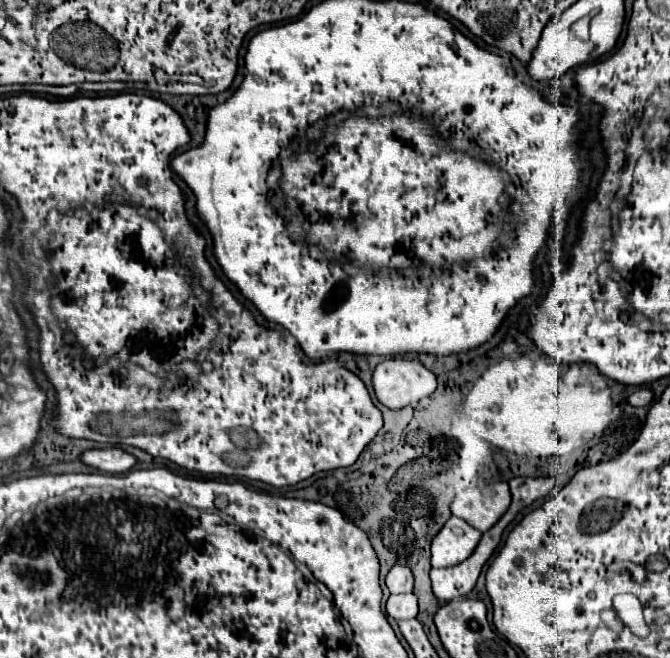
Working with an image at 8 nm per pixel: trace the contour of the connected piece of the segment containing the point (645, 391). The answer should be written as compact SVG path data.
M639 388L637 392L633 392L633 394L627 396L627 402L631 406L647 406L647 404L653 402L653 392L649 388Z

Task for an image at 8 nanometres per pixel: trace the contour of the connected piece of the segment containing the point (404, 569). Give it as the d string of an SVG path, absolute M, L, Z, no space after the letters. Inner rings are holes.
M395 564L389 570L385 584L387 584L387 588L389 588L391 594L405 594L405 592L413 592L415 578L413 578L413 572L411 572L409 566Z

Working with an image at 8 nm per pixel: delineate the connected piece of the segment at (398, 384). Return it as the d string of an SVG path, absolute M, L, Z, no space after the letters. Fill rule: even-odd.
M411 358L385 360L373 372L375 396L389 410L413 406L433 394L435 388L435 374Z

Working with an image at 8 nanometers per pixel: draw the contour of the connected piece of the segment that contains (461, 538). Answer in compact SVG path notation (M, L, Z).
M451 516L431 542L431 566L445 568L467 560L481 540L481 532L465 520Z

